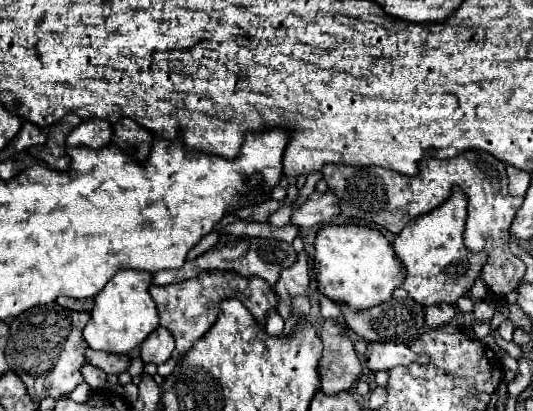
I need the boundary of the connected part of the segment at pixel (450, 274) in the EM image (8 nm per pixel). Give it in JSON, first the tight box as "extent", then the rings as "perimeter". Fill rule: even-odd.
{"extent":[393,188,487,304],"perimeter":[[[459,188],[453,190],[451,198],[435,208],[433,212],[415,218],[411,224],[407,224],[401,234],[397,234],[393,242],[395,254],[405,264],[407,276],[403,282],[403,288],[409,292],[409,296],[423,304],[455,304],[457,298],[465,296],[473,282],[479,278],[479,272],[487,264],[487,254],[473,254],[467,252],[463,246],[463,226],[467,218],[467,198]]]}

